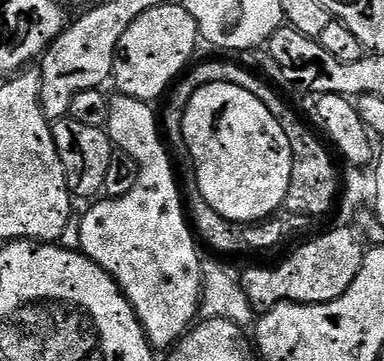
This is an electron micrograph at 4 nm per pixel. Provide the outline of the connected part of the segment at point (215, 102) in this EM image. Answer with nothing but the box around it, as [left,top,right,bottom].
[182,82,292,226]

